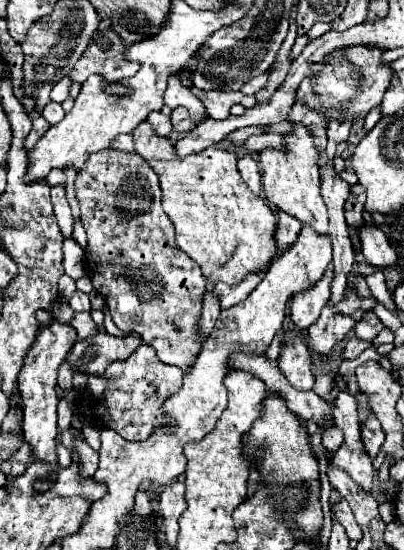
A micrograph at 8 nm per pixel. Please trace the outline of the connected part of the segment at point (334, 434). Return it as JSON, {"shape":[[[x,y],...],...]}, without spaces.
{"shape":[[[328,427],[328,429],[324,429],[324,433],[322,433],[322,445],[330,451],[330,453],[334,453],[336,449],[340,449],[340,443],[344,441],[344,435],[340,435],[340,429],[338,427]]]}

